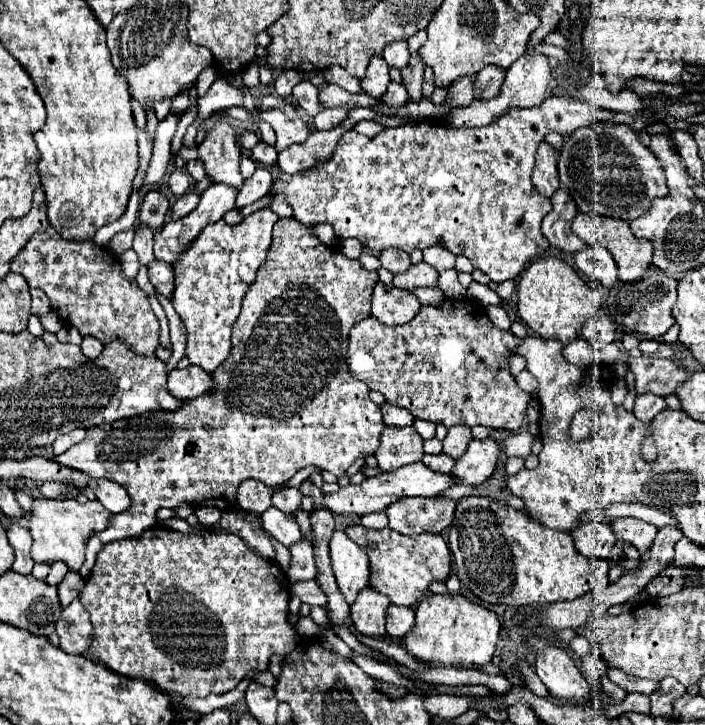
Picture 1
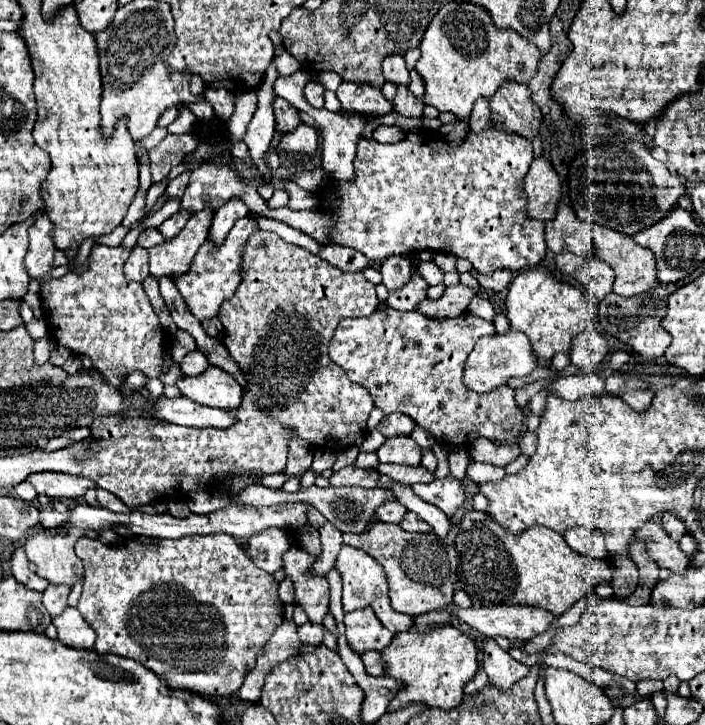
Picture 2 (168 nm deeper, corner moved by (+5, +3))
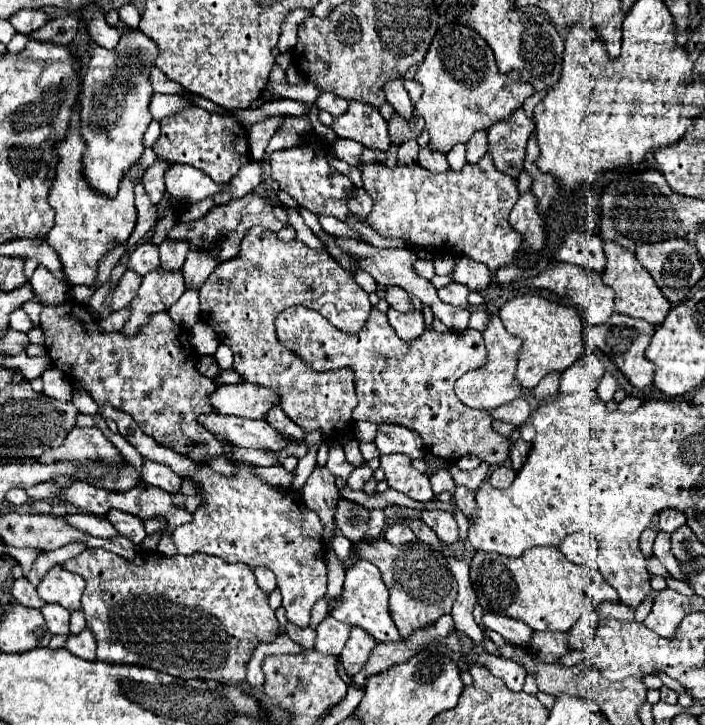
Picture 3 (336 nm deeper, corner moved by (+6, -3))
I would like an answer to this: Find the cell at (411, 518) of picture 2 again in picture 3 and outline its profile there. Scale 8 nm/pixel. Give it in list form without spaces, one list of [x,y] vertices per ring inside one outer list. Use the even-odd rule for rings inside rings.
[[[392,524],[386,528],[384,538],[392,544],[406,544],[406,542],[414,542],[416,534],[406,524]]]

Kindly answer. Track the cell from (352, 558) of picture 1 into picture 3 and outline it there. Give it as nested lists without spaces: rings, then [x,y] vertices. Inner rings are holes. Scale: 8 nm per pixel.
[[[356,560],[352,566],[346,568],[344,594],[342,594],[342,600],[336,604],[336,608],[332,610],[332,616],[338,622],[364,628],[378,642],[400,640],[396,624],[392,622],[390,612],[388,612],[388,588],[384,586],[380,570],[372,562],[368,562],[368,560]]]

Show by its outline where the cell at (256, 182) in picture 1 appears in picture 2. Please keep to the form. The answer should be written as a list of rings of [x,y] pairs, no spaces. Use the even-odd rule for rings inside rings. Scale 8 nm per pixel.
[[[229,200],[229,204],[221,206],[215,214],[213,214],[213,220],[211,220],[211,226],[209,226],[209,234],[207,234],[207,240],[211,240],[213,244],[223,244],[229,230],[233,228],[235,220],[239,218],[245,218],[249,212],[243,204],[243,200]]]

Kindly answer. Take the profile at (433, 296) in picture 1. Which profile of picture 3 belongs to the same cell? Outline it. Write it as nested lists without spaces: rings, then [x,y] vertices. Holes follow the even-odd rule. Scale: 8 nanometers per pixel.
[[[450,282],[448,286],[440,288],[438,290],[438,296],[442,302],[446,304],[452,304],[452,306],[460,306],[460,308],[470,308],[470,302],[468,302],[468,288],[464,284],[456,284],[456,282]]]

